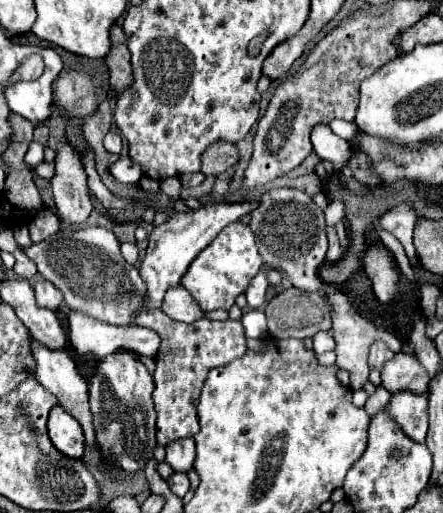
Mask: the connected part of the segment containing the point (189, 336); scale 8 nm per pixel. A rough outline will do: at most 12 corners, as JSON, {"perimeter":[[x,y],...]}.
{"perimeter":[[107,228],[23,250],[71,310],[151,328],[157,444],[199,432],[211,368],[247,352],[243,324],[179,324]]}

